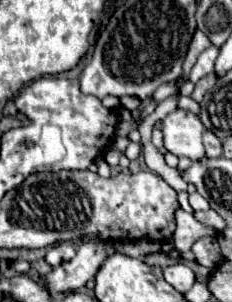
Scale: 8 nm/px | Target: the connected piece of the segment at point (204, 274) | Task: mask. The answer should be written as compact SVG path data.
M182 260L182 262L184 262L184 264L188 264L188 266L192 268L192 272L196 274L196 280L198 280L198 282L208 282L208 280L210 280L210 276L212 276L212 270L210 270L210 268L200 266L196 260L188 260L188 262L186 262L186 260Z

